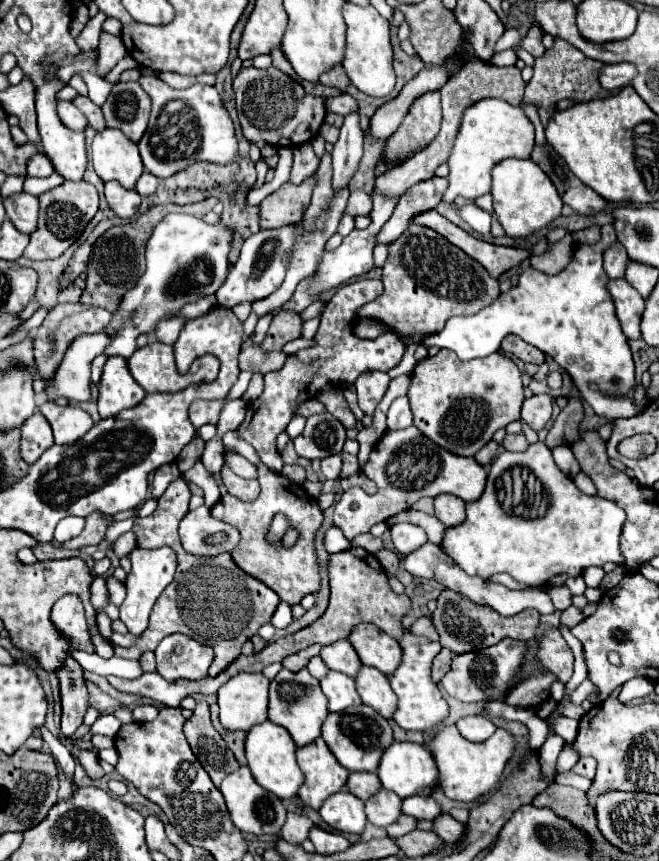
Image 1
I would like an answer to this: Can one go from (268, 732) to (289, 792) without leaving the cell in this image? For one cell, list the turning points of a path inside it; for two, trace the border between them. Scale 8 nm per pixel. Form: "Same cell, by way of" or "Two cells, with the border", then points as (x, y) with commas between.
Same cell, by way of (277, 762)

